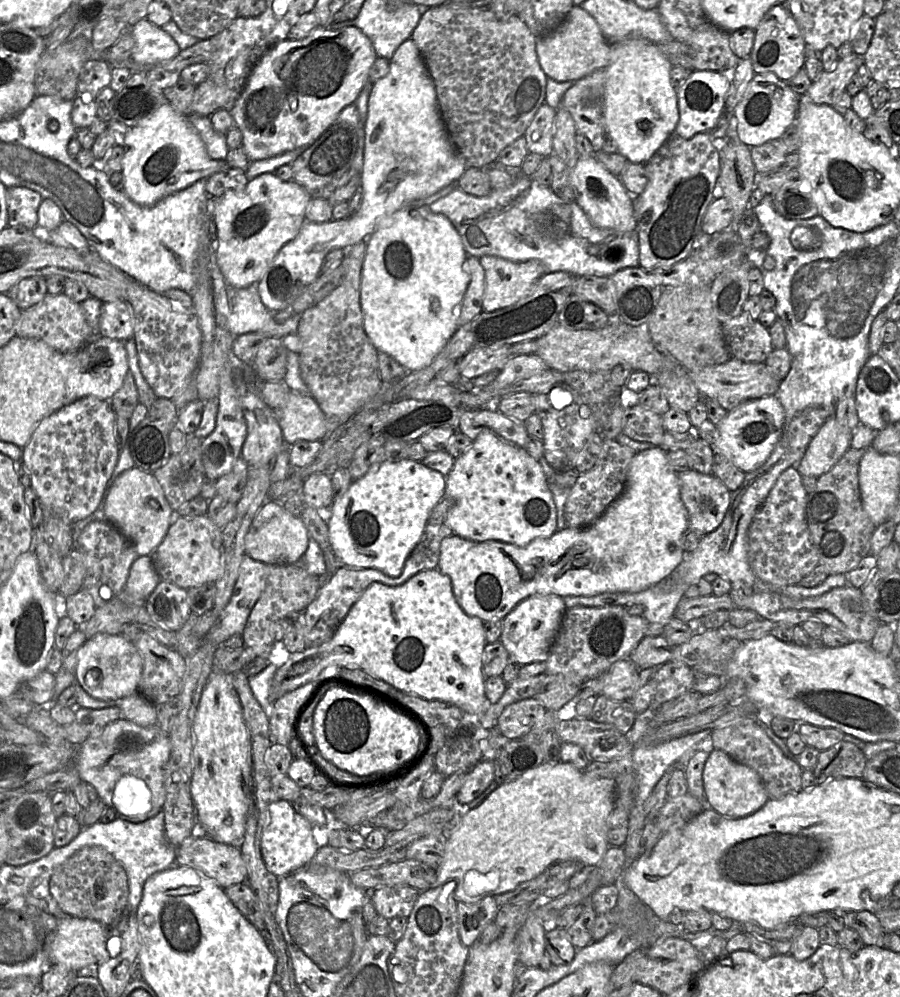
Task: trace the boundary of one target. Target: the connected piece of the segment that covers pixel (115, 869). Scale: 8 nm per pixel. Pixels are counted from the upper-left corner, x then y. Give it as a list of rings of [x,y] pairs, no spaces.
[[[100,846],[84,847],[59,865],[50,878],[49,890],[66,915],[95,920],[109,927],[123,915],[129,896],[125,868]]]

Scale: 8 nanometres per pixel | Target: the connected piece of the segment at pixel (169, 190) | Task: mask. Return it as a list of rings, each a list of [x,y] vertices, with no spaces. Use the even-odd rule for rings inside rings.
[[[167,102],[127,131],[122,159],[123,191],[135,203],[152,206],[198,180],[207,179],[227,168],[225,160],[214,160],[208,155],[188,116],[180,114]]]

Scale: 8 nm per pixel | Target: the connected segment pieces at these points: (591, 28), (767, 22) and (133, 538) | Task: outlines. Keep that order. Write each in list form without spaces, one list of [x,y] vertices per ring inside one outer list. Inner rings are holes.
[[[573,6],[564,21],[552,32],[537,37],[536,54],[546,74],[557,82],[576,82],[597,70],[604,70],[616,43],[607,41],[595,19],[581,7]]]
[[[783,4],[774,5],[755,29],[753,48],[750,53],[756,74],[771,72],[789,81],[805,65],[805,45],[800,28],[793,15]]]
[[[137,467],[122,473],[106,499],[105,518],[135,546],[138,556],[150,556],[165,538],[176,513],[154,475]]]

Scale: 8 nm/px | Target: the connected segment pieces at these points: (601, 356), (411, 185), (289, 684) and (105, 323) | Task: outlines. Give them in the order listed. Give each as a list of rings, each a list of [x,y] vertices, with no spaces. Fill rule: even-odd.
[[[611,321],[598,330],[570,330],[557,324],[536,340],[535,355],[541,358],[548,369],[566,373],[575,370],[586,372],[610,372],[616,365],[628,365],[632,371],[643,371],[654,377],[673,359],[665,356],[653,342],[648,323],[632,327],[619,321]]]
[[[412,38],[400,44],[390,59],[388,73],[372,86],[365,133],[362,206],[354,216],[346,219],[332,219],[325,223],[315,223],[306,219],[303,222],[298,235],[279,250],[259,281],[259,295],[268,310],[289,309],[295,299],[321,274],[322,263],[331,250],[343,249],[365,240],[372,235],[381,220],[400,209],[410,208],[414,202],[429,197],[459,180],[466,171],[465,159],[452,144],[441,116],[434,81]]]
[[[438,568],[427,569],[415,574],[400,586],[387,586],[380,582],[371,583],[363,592],[361,597],[350,608],[346,617],[340,623],[330,641],[317,647],[306,648],[301,652],[285,655],[282,659],[280,659],[280,661],[278,661],[278,668],[274,674],[271,684],[271,694],[273,700],[276,700],[285,693],[293,691],[308,682],[316,680],[325,668],[329,666],[339,666],[363,670],[364,672],[389,683],[400,691],[414,694],[427,700],[449,702],[460,707],[468,717],[480,717],[486,710],[488,704],[488,700],[484,692],[486,677],[482,668],[483,652],[486,643],[484,622],[478,617],[466,614],[460,607],[454,596],[450,577],[443,574]]]
[[[124,300],[102,302],[98,333],[125,342],[134,338],[134,315]]]

